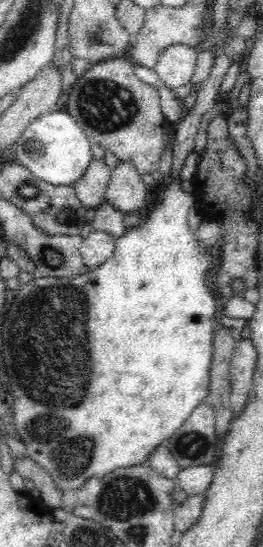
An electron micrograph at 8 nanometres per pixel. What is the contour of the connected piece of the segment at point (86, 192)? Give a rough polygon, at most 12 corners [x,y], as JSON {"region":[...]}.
{"region":[[92,158],[73,184],[88,208],[107,202],[111,168],[105,159]]}

